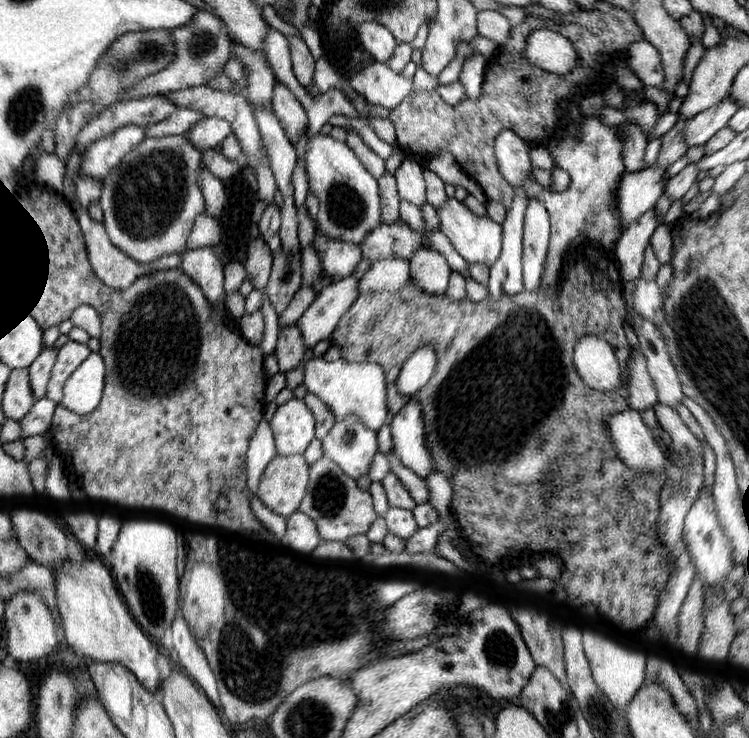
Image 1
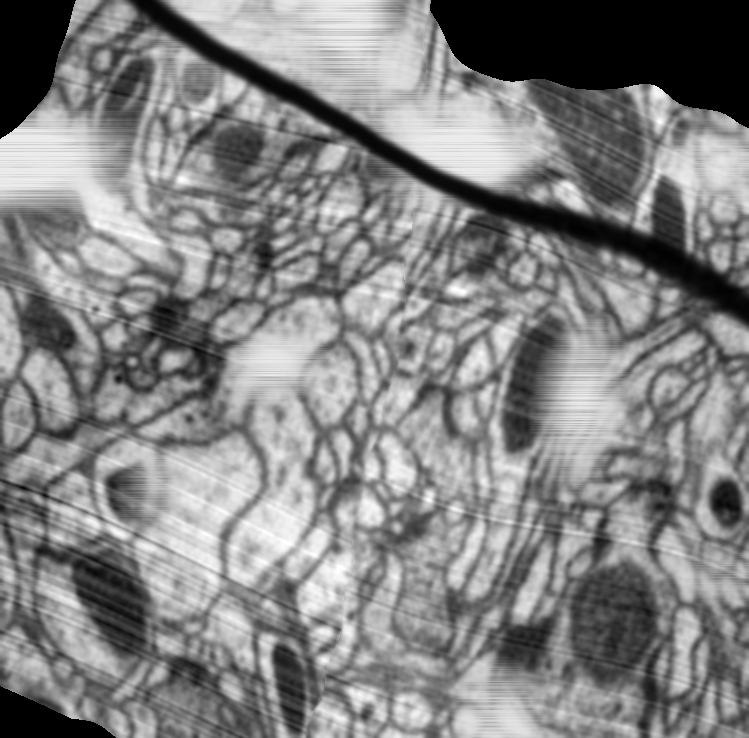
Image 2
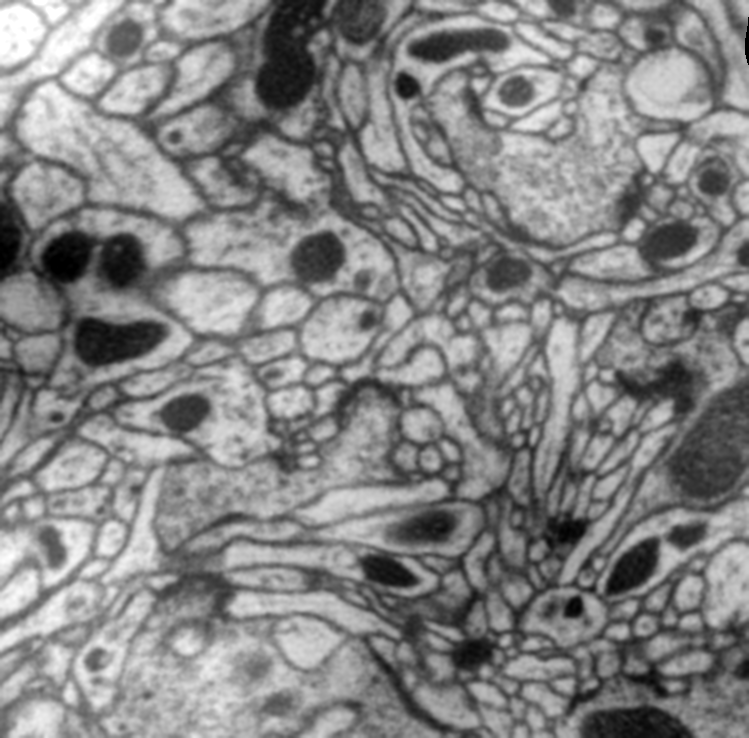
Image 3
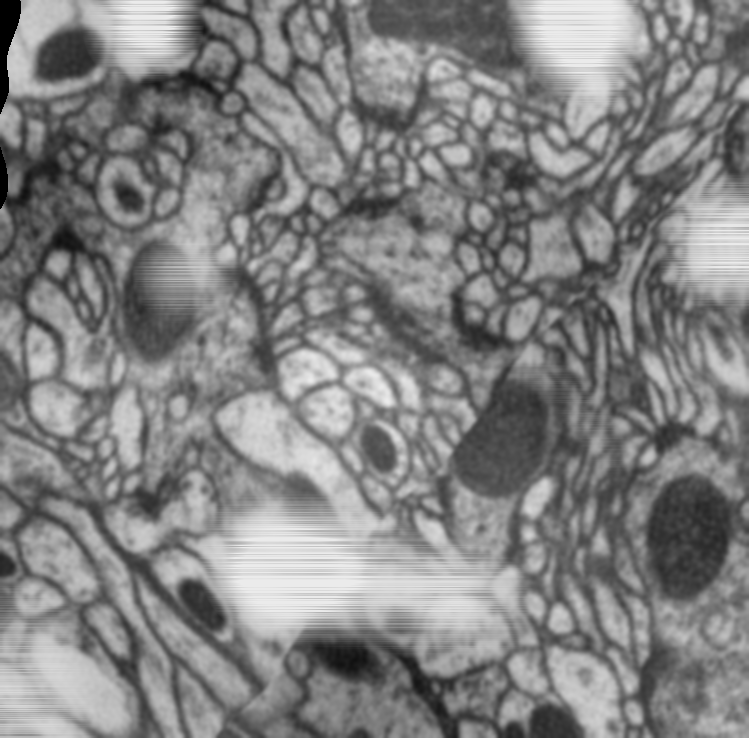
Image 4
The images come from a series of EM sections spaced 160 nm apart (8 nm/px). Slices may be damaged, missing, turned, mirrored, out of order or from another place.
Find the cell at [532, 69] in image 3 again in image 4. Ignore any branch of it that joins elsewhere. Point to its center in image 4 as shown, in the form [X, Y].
[122, 193]

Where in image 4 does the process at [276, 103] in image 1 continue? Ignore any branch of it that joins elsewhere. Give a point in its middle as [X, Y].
[219, 24]

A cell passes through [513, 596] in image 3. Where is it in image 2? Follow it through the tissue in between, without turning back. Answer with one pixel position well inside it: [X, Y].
[726, 326]

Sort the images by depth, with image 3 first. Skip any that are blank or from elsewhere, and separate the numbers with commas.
3, 2, 4, 1

